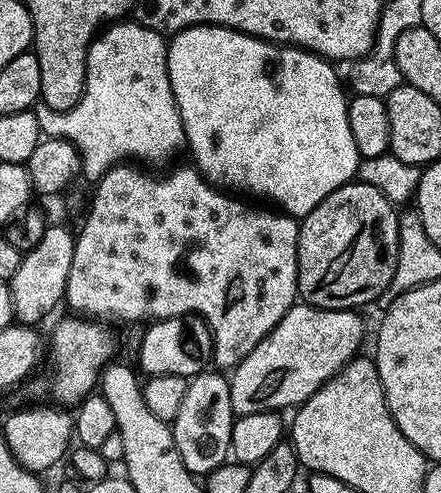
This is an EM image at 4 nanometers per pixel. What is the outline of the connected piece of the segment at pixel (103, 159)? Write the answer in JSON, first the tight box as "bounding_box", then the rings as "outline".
{"bounding_box":[41,22,187,178],"outline":[[[119,22],[108,27],[91,45],[87,55],[87,85],[78,106],[68,112],[47,110],[41,116],[44,133],[48,137],[74,144],[82,156],[82,167],[86,175],[95,176],[94,178],[102,178],[112,168],[124,162],[148,160],[151,164],[163,164],[166,160],[173,159],[179,151],[184,151],[187,142],[183,119],[170,89],[156,90],[159,76],[161,80],[161,74],[167,70],[168,41],[160,33],[148,28],[146,23],[127,23],[131,22]]]}

